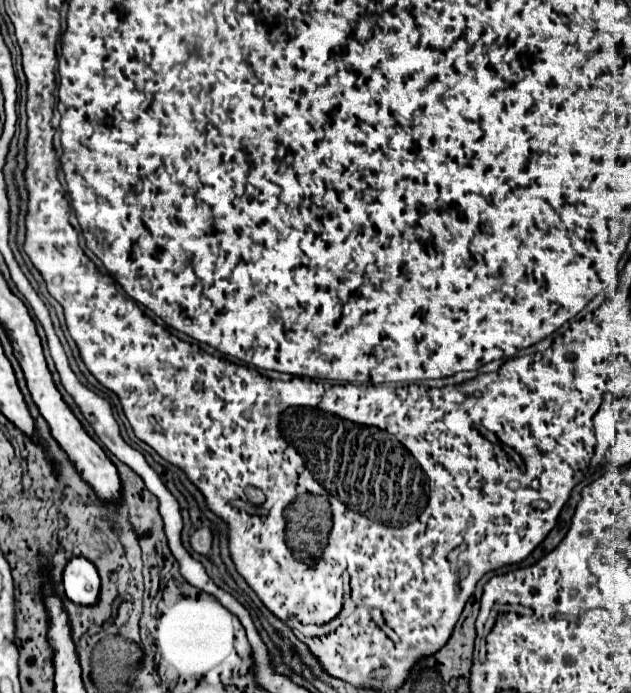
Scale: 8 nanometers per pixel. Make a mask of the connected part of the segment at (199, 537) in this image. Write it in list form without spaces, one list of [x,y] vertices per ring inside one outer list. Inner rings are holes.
[[[198,528],[196,532],[192,532],[190,536],[190,544],[196,552],[200,554],[210,554],[212,550],[212,528]]]

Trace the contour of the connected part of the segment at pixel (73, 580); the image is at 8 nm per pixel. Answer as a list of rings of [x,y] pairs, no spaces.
[[[72,558],[64,570],[62,584],[66,598],[80,606],[94,606],[100,594],[100,576],[96,566],[84,558]]]

